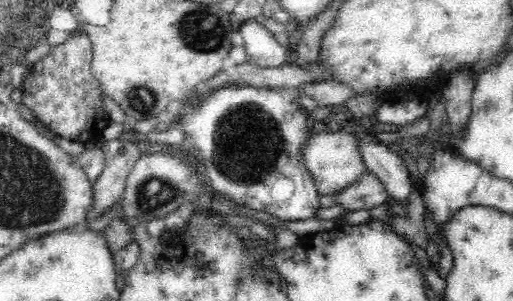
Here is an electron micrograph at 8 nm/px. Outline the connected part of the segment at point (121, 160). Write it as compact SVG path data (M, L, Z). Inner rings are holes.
M125 138L102 142L100 148L105 155L105 167L93 183L93 204L84 226L95 216L106 213L123 197L127 175L145 151L140 145L126 141Z

